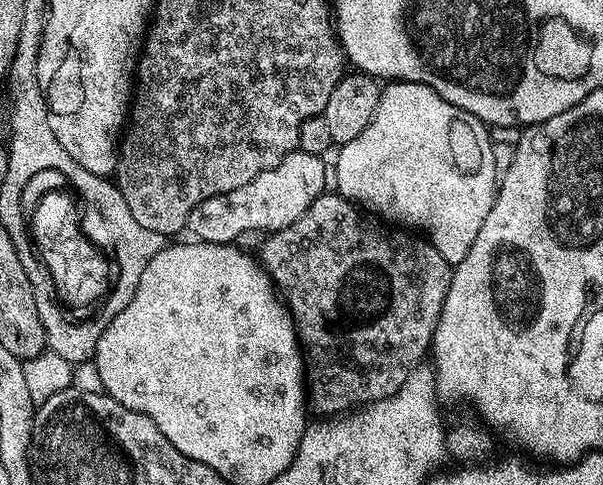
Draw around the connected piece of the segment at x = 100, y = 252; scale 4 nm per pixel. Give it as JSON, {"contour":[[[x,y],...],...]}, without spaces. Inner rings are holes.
{"contour":[[[48,190],[30,210],[30,237],[40,263],[52,277],[55,297],[65,307],[95,307],[110,289],[110,262],[104,259],[105,251],[91,242],[79,225],[67,226],[64,218],[77,217],[78,208],[64,190]],[[109,266],[109,274],[108,274]],[[96,302],[96,303],[95,303]]]}

